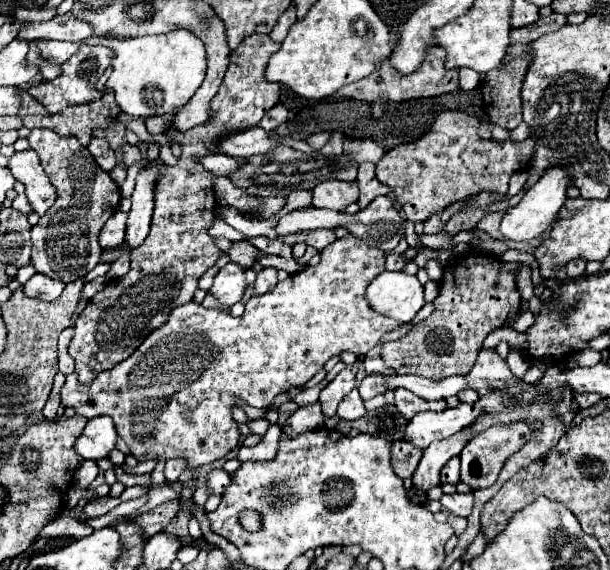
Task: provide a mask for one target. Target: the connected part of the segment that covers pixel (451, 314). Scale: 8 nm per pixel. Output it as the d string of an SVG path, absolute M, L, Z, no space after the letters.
M465 252L443 268L439 294L433 300L433 314L411 328L403 338L381 344L383 362L397 374L415 374L429 380L443 380L467 374L489 332L507 324L511 314L521 308L521 294L515 284L519 262L503 262L487 252Z

